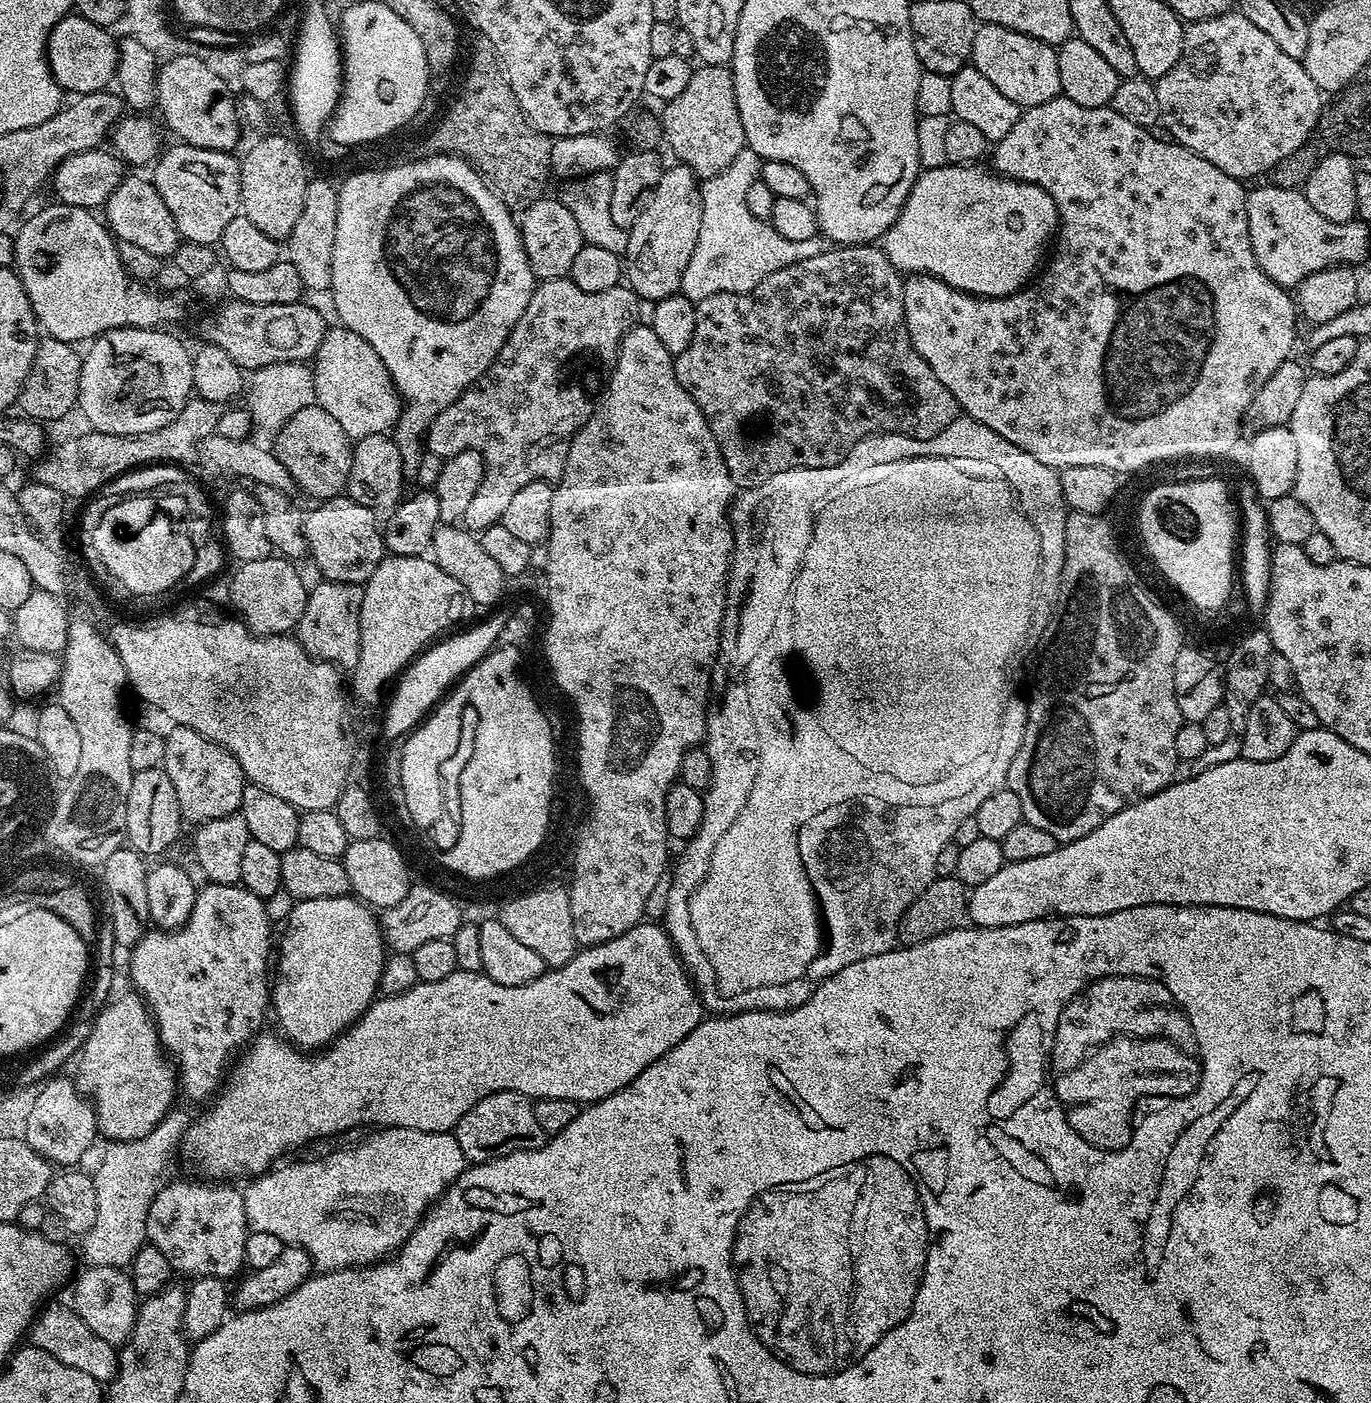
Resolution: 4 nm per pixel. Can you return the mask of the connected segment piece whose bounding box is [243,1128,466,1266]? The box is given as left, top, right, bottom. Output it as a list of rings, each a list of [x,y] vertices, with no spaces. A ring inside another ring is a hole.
[[[385,1128],[373,1133],[353,1149],[344,1148],[333,1156],[304,1160],[285,1168],[276,1166],[263,1176],[255,1177],[249,1183],[252,1185],[243,1189],[249,1229],[278,1234],[286,1246],[306,1249],[313,1265],[317,1266],[320,1257],[316,1250],[310,1250],[310,1228],[314,1220],[330,1210],[344,1194],[379,1196],[388,1193],[392,1200],[382,1206],[384,1214],[398,1214],[398,1210],[404,1208],[410,1216],[421,1220],[466,1167],[462,1146],[458,1146],[452,1132]],[[325,1166],[327,1170],[324,1173]]]

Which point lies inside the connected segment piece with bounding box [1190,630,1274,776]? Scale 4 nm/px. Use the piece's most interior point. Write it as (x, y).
(1246, 676)

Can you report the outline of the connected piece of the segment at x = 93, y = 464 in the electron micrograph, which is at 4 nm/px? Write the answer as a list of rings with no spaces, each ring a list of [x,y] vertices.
[[[189,398],[174,422],[158,430],[150,430],[150,434],[118,436],[84,430],[81,436],[72,436],[53,448],[51,445],[35,461],[36,469],[33,470],[31,479],[42,486],[51,486],[66,498],[72,499],[73,496],[74,499],[83,501],[99,493],[105,484],[117,480],[125,472],[133,472],[135,468],[146,468],[149,464],[188,466],[201,451],[204,439],[215,433],[220,414],[221,409],[210,401]]]

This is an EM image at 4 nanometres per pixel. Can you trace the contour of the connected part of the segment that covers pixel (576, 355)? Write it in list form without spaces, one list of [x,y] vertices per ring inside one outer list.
[[[571,278],[539,281],[536,287],[532,289],[532,297],[522,314],[522,318],[518,318],[514,330],[506,338],[502,350],[494,358],[492,365],[457,400],[450,402],[450,406],[446,406],[446,410],[442,410],[442,414],[438,414],[434,418],[434,422],[430,422],[426,433],[427,451],[437,454],[451,454],[473,448],[478,450],[484,459],[482,486],[478,486],[478,494],[474,494],[474,498],[470,502],[470,507],[466,509],[462,521],[463,527],[467,528],[469,532],[479,534],[490,526],[499,524],[502,514],[506,514],[506,506],[514,499],[514,494],[518,494],[518,490],[522,490],[522,486],[530,486],[530,482],[535,480],[555,482],[560,479],[560,475],[562,475],[566,466],[566,454],[570,450],[570,442],[575,438],[576,431],[592,417],[592,410],[597,403],[598,393],[605,383],[606,373],[615,364],[616,356],[620,352],[622,338],[637,323],[637,303],[636,293],[627,286],[602,290],[602,294],[590,294],[586,290],[578,290],[578,286],[574,286]]]

